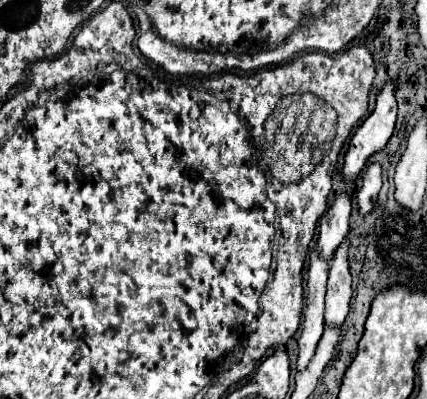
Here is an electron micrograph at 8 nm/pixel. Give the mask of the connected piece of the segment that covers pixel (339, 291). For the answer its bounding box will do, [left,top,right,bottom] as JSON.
[325,240,353,326]

